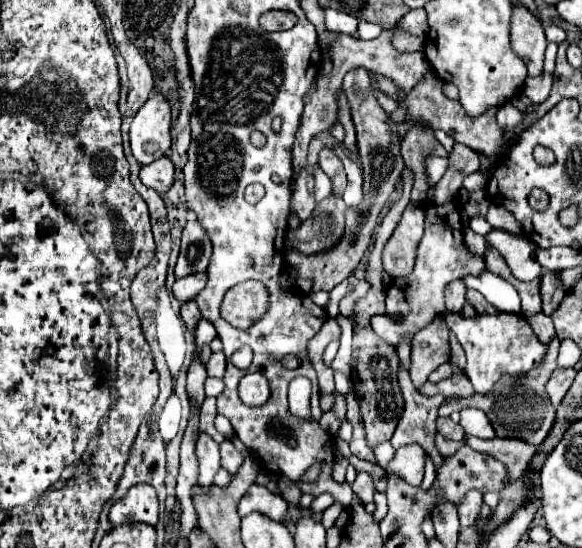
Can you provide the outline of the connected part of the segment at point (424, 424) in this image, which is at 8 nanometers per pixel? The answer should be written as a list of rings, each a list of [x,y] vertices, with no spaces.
[[[400,368],[398,378],[400,378],[400,388],[402,388],[406,406],[404,406],[404,414],[398,422],[398,428],[392,436],[392,446],[394,448],[406,446],[406,444],[422,446],[424,452],[432,458],[434,468],[438,470],[444,464],[444,456],[438,452],[438,448],[434,444],[436,418],[438,418],[436,412],[446,398],[442,394],[436,394],[432,398],[422,396],[414,388],[414,384],[412,384],[408,372],[404,372],[404,368]]]

